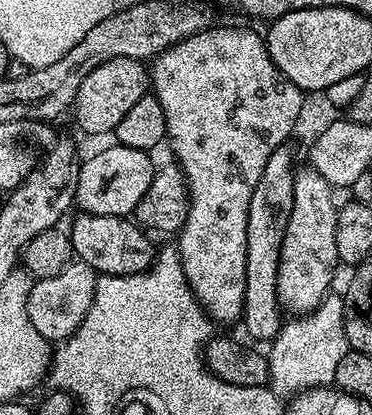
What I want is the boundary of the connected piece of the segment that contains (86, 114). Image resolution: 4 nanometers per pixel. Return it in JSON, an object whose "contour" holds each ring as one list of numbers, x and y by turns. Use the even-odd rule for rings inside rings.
{"contour":[[141,59,110,60,94,68,94,72,90,72,86,80,82,80,82,88,78,88,78,96,74,103,76,122,88,134,111,135,118,120,122,120,122,116,126,116,126,112,130,112,130,108,138,104,138,100,142,100,142,96,149,93,149,90,150,70]]}

